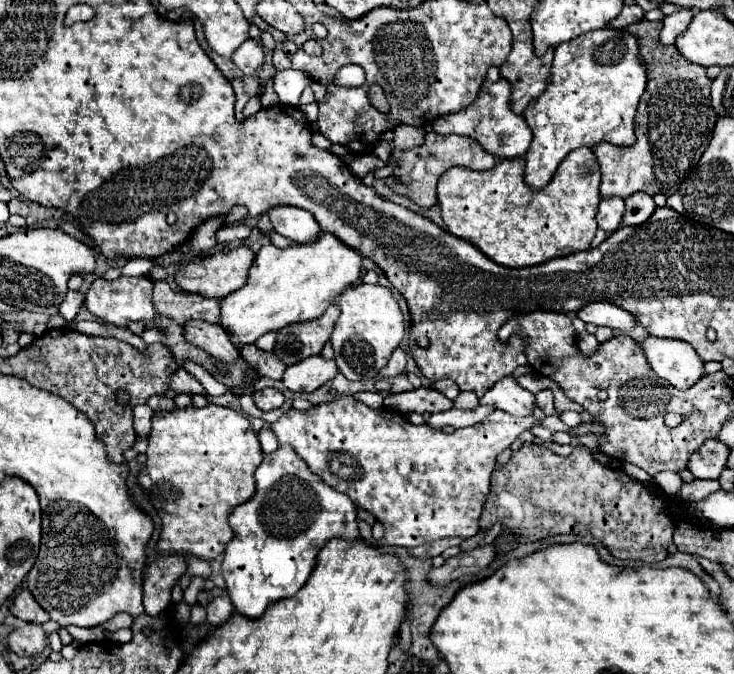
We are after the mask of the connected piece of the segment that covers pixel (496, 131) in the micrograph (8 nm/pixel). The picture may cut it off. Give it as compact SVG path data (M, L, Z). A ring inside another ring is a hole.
M498 80L489 86L487 92L481 92L471 104L471 108L465 108L463 112L455 116L441 116L433 124L427 126L427 132L437 132L437 134L467 134L475 136L479 144L483 144L489 152L495 152L499 158L519 158L525 156L529 144L531 144L531 128L523 120L521 114L515 114L511 110L511 82Z

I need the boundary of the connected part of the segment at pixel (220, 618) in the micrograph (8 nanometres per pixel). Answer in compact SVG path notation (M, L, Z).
M217 596L207 602L205 610L207 610L207 622L211 626L219 626L233 614L233 602L229 600L229 596Z

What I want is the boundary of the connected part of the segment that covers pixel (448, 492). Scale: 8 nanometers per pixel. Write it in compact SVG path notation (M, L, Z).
M343 396L343 398L337 398L337 400L331 400L331 402L325 402L325 404L319 404L317 408L309 408L309 410L287 410L277 422L271 424L271 432L277 436L279 440L279 446L293 446L293 450L297 452L297 456L301 460L305 460L305 464L309 466L309 470L313 474L317 474L319 478L325 480L325 484L329 484L331 488L347 494L353 504L357 508L363 508L363 510L369 510L383 526L385 526L385 544L391 544L391 546L405 546L405 548L415 548L419 544L427 544L427 542L433 542L433 540L439 540L439 538L445 538L445 536L461 536L461 538L469 538L473 534L477 534L479 530L479 516L481 516L481 510L483 510L483 500L489 492L489 480L491 480L491 474L495 470L495 462L497 462L497 456L507 450L525 430L531 430L533 426L545 426L549 428L551 432L566 432L570 436L575 437L576 434L570 432L569 427L564 424L559 418L545 418L545 420L537 420L535 416L511 416L507 412L499 412L495 410L491 416L487 416L483 422L479 424L473 424L473 426L467 426L467 428L459 428L455 430L453 434L445 434L441 430L433 430L429 428L427 424L423 426L415 426L411 424L409 420L403 420L403 416L395 410L387 410L387 408L379 408L379 410L373 410L369 406L365 406L363 402L355 400L353 396Z

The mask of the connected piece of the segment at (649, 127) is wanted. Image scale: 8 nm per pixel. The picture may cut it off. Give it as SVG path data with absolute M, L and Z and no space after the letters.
M639 20L631 26L627 26L629 32L639 36L639 48L641 48L641 58L647 64L647 88L645 94L639 102L637 116L635 116L635 134L637 140L633 146L613 146L609 142L601 142L599 146L593 148L595 158L601 166L601 196L621 196L627 198L635 192L647 192L647 194L669 194L675 192L675 184L681 184L687 178L687 172L695 168L699 162L703 150L709 146L709 140L713 136L713 128L717 122L717 114L711 104L711 78L707 76L707 68L699 64L691 64L685 56L679 54L675 46L665 46L659 42L659 32L661 32L661 22L649 22L649 20Z

